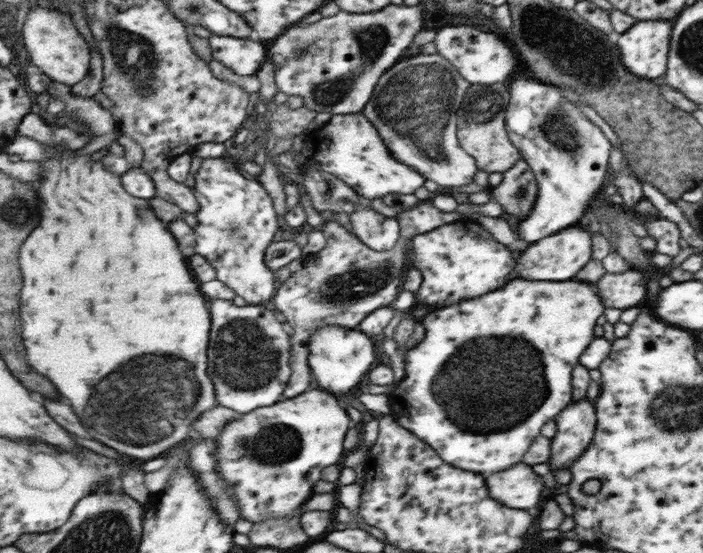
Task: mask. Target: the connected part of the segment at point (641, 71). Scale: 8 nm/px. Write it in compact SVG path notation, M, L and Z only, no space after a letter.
M636 21L615 38L621 62L639 78L659 79L665 72L670 32L669 21Z

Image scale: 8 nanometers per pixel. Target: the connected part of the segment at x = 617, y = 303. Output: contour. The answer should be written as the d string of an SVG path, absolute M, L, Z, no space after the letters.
M635 268L621 273L607 272L593 286L597 294L603 294L603 302L607 302L607 308L625 310L645 298L645 278Z

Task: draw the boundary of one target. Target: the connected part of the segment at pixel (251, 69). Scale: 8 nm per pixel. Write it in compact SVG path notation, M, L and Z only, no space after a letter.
M211 35L208 41L211 57L237 76L255 74L259 60L265 62L265 48L259 42L215 35Z

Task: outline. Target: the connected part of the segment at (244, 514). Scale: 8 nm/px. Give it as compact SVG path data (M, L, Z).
M309 390L307 394L299 394L295 398L287 398L283 402L275 402L271 406L251 410L251 412L247 412L247 414L243 414L241 417L231 419L231 421L225 423L225 427L221 428L221 431L216 436L217 439L215 439L214 450L216 454L214 454L214 470L217 473L217 477L226 485L228 494L235 498L233 502L237 506L239 517L249 522L261 522L261 520L265 521L267 518L291 518L291 516L299 516L303 512L301 506L306 504L310 500L310 497L315 494L315 484L323 480L321 478L323 468L331 466L331 464L337 464L339 458L343 456L343 444L341 442L343 442L343 436L345 436L347 428L349 428L349 418L347 418L345 410L337 406L337 402L335 402L333 396L329 396L329 394L321 392L321 390Z

